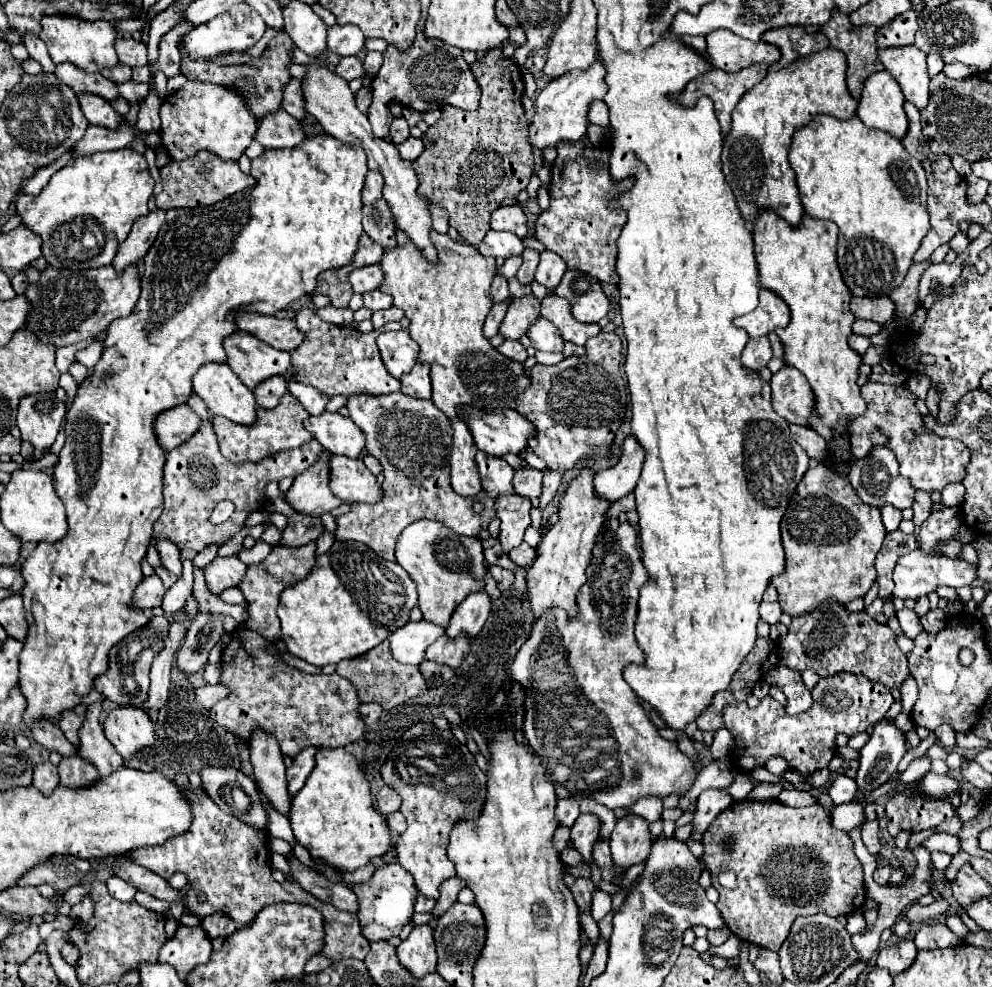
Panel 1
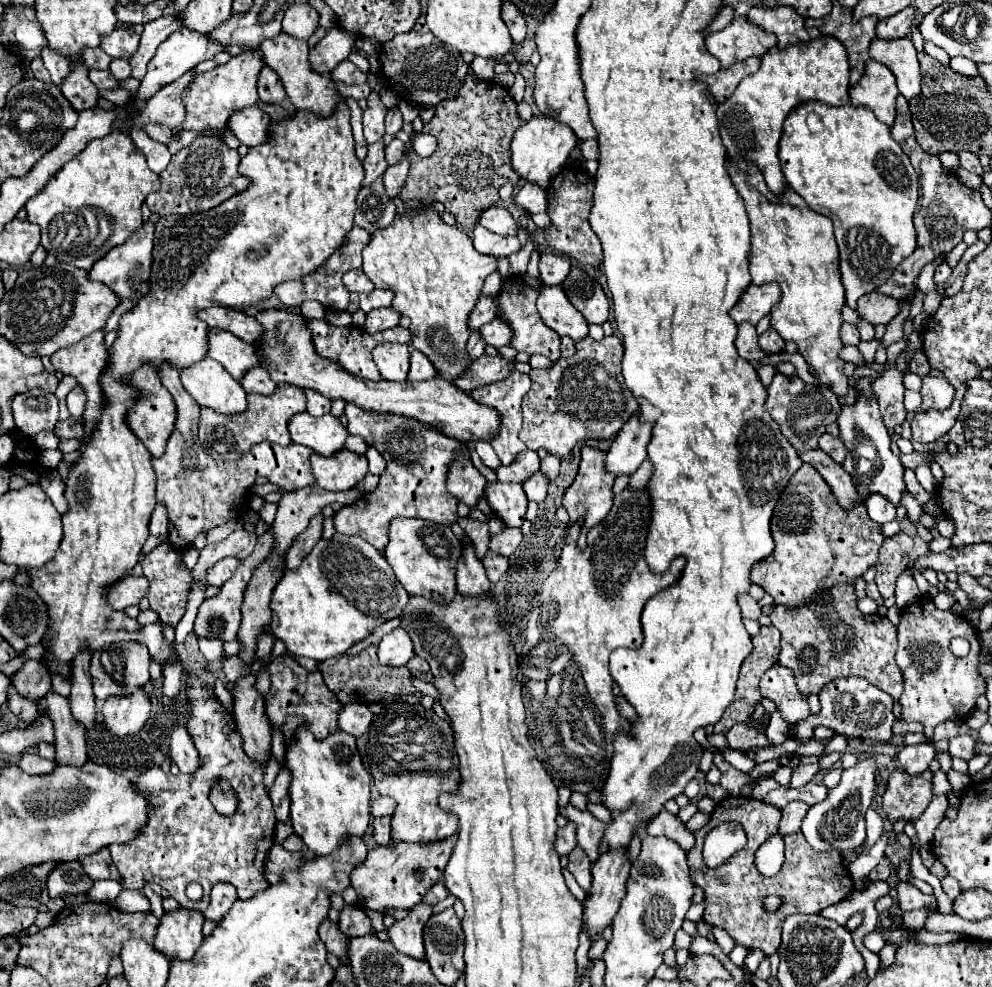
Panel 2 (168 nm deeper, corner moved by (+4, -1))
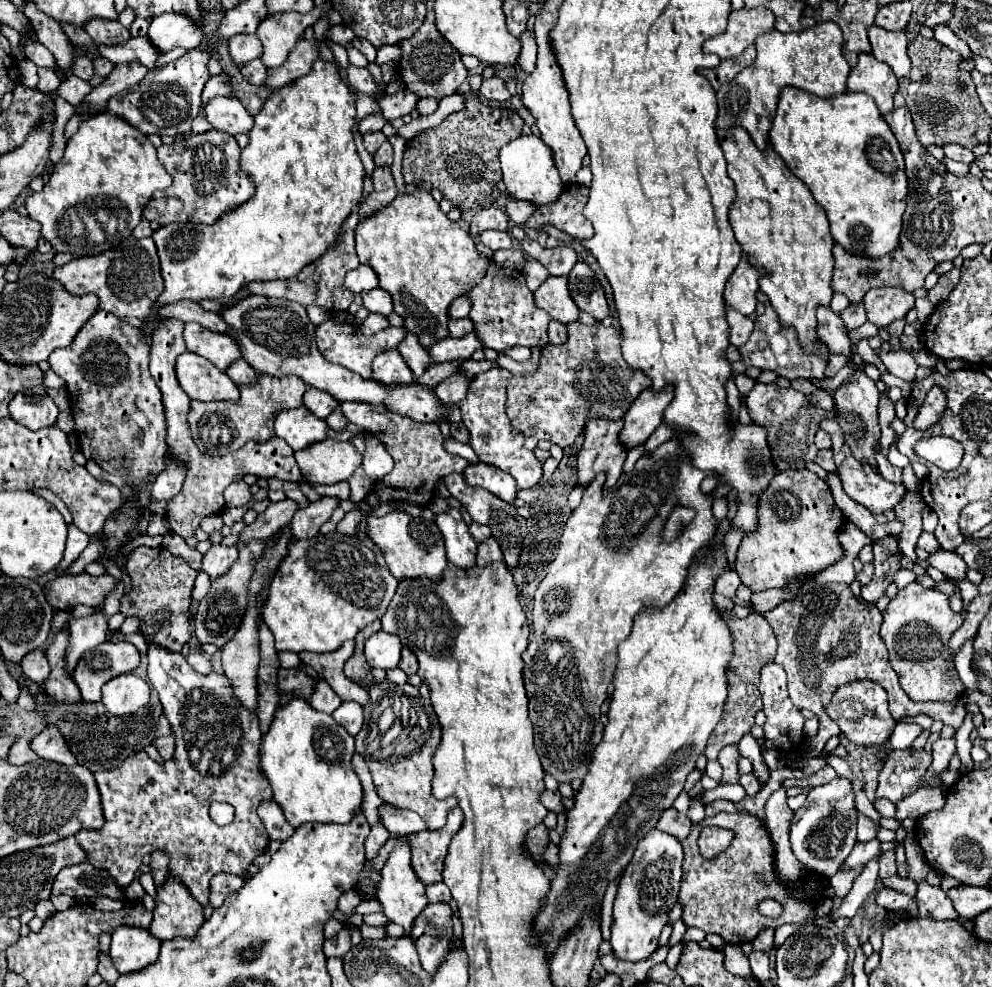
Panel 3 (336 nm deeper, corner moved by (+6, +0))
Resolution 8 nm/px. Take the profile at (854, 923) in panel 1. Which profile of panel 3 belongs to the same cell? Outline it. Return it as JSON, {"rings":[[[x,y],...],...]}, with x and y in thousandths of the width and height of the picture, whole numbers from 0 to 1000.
{"rings":[[[933,893],[925,895],[923,917],[929,929],[940,931],[966,931],[966,925],[960,919],[960,913],[948,899],[940,899]]]}

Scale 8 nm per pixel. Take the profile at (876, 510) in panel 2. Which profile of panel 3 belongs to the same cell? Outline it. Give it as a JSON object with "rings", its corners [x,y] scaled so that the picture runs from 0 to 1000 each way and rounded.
{"rings":[[[831,425],[829,427],[829,435],[835,437],[839,441],[839,457],[841,457],[841,467],[845,471],[845,479],[851,491],[851,497],[861,504],[861,508],[865,508],[867,512],[871,512],[879,522],[889,522],[895,516],[901,516],[901,512],[905,512],[905,508],[911,504],[911,491],[901,491],[897,487],[893,487],[881,473],[877,473],[873,467],[863,467],[857,459],[857,455],[851,451],[849,445],[849,437],[845,433],[845,429],[841,425]]]}

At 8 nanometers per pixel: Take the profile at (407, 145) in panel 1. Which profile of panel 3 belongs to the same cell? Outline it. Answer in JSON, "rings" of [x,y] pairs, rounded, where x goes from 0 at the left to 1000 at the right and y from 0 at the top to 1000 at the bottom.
{"rings":[[[389,143],[389,145],[385,145],[385,149],[379,153],[379,157],[377,157],[377,165],[381,167],[381,169],[387,169],[387,167],[395,167],[395,161],[397,161],[397,155],[395,155],[395,147]]]}

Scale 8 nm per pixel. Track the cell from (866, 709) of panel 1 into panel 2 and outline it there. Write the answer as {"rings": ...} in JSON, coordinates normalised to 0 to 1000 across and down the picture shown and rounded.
{"rings":[[[845,687],[843,691],[837,691],[829,701],[827,701],[827,713],[829,719],[825,725],[815,725],[810,732],[800,734],[800,748],[810,752],[821,744],[823,736],[833,736],[839,738],[845,744],[851,746],[861,746],[869,750],[881,750],[881,752],[897,752],[899,748],[899,734],[901,734],[901,723],[899,723],[899,705],[891,703],[887,697],[879,695],[871,687]]]}

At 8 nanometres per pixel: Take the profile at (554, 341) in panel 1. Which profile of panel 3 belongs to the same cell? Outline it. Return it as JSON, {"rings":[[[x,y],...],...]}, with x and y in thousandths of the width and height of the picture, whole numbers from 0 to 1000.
{"rings":[[[494,266],[490,281],[478,293],[472,295],[476,303],[474,321],[480,327],[482,341],[488,352],[496,352],[502,358],[520,350],[526,352],[542,352],[544,356],[552,350],[552,327],[554,319],[542,313],[536,305],[536,295],[530,289],[528,277],[522,273],[510,273],[500,266]]]}

